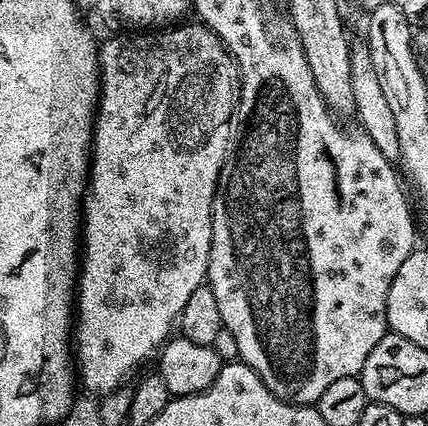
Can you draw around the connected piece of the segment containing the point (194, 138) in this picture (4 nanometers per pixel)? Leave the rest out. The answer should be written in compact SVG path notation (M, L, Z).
M200 22L193 24L182 23L180 26L166 27L164 30L137 30L132 34L113 34L106 44L102 43L99 48L99 71L101 74L101 86L99 89L99 99L97 102L97 115L93 122L93 142L91 145L91 163L89 165L89 179L87 181L87 195L83 200L83 251L79 256L79 275L75 285L75 327L71 332L71 344L75 349L75 368L79 373L79 384L89 392L94 392L97 398L104 398L110 392L114 392L126 383L125 379L148 358L149 355L156 353L170 339L175 325L178 323L183 306L187 306L187 298L191 298L191 293L206 283L209 274L209 251L211 250L211 234L213 233L213 198L217 195L217 179L221 173L221 168L225 164L225 157L231 151L231 125L235 120L237 102L241 99L241 75L237 69L237 64L233 61L231 53L225 49L225 44L219 39L211 29L205 27Z

